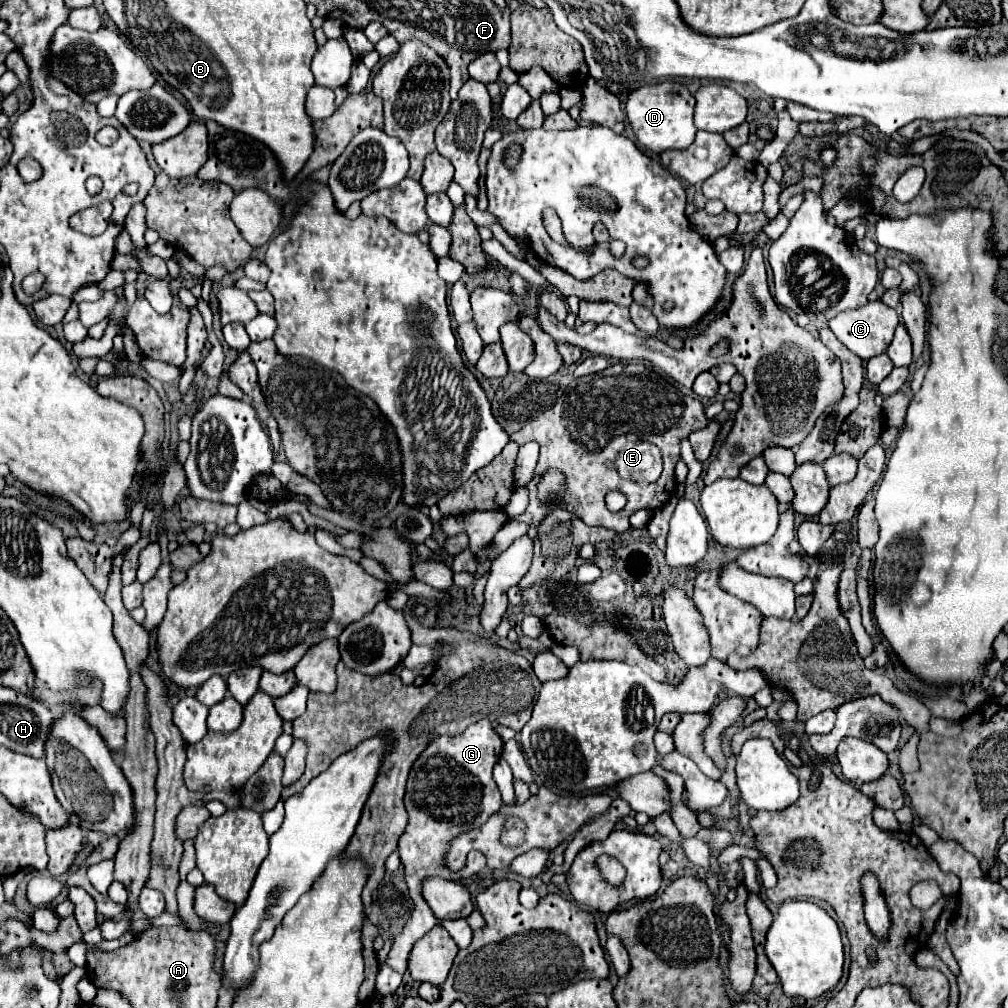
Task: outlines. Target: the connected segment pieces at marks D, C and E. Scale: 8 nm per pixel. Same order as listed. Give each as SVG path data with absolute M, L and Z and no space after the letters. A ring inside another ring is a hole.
M673 81L643 85L639 89L633 89L625 103L627 119L633 127L637 141L655 153L663 153L667 149L685 149L693 143L697 133L693 125L693 107L695 107L695 99L689 93L689 89Z
M873 301L873 303L867 303L865 307L859 307L859 309L841 311L835 319L829 321L829 327L835 333L835 337L851 353L855 353L857 357L861 357L863 361L867 361L867 359L871 359L871 357L881 355L881 353L887 351L889 343L893 341L893 333L895 333L897 325L899 325L897 311L891 309L891 307L887 307L883 301Z
M619 361L605 371L589 377L573 379L559 401L543 411L539 417L527 421L517 433L511 435L511 441L523 445L527 441L537 441L541 445L539 463L535 467L535 477L529 483L529 507L523 515L519 515L519 521L531 523L537 527L545 515L551 513L551 509L565 509L579 517L587 525L601 525L613 531L627 531L629 529L629 515L639 509L659 509L669 499L675 497L677 491L677 479L675 479L675 463L681 459L681 439L687 439L689 433L699 431L707 425L705 409L699 399L683 395L673 383L663 381L661 373L645 363L627 363ZM557 469L565 477L565 493L555 497L547 507L539 505L537 497L537 485L541 483L541 475L545 471ZM609 491L619 491L627 497L627 505L623 511L613 513L607 509L605 497Z

